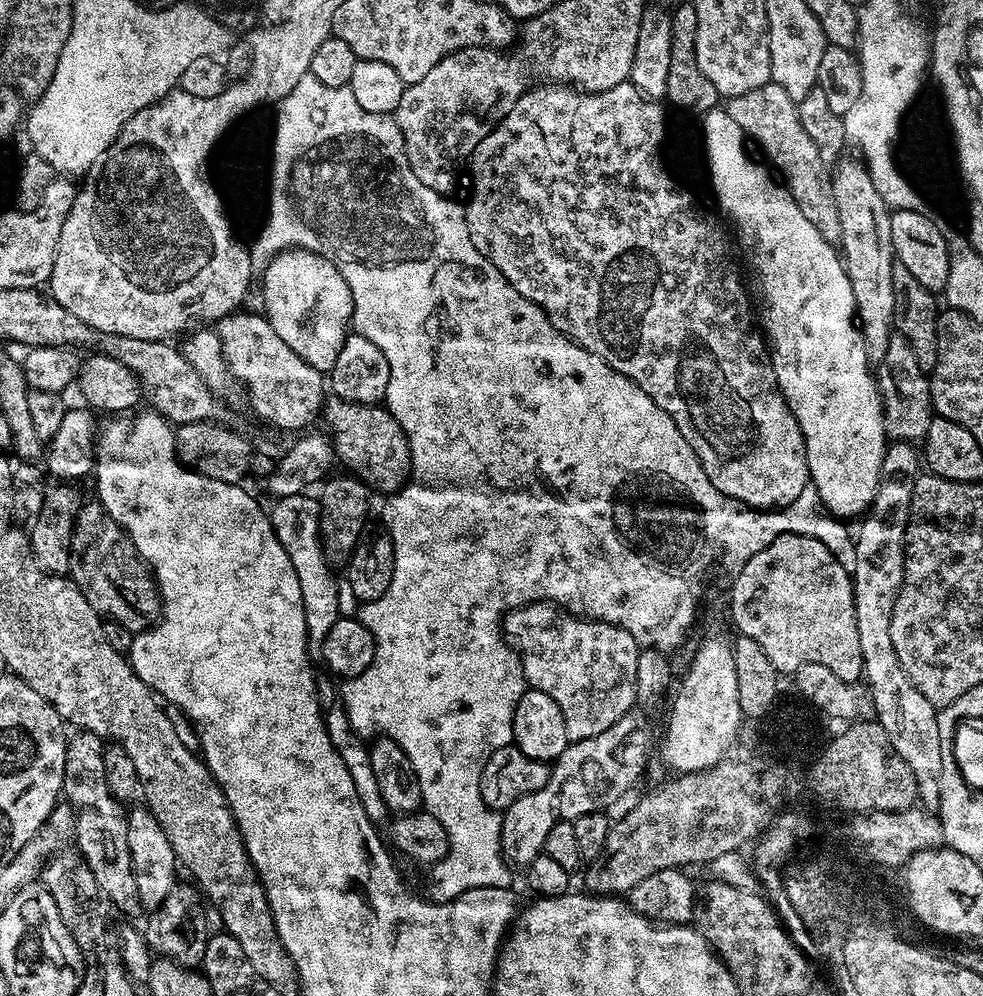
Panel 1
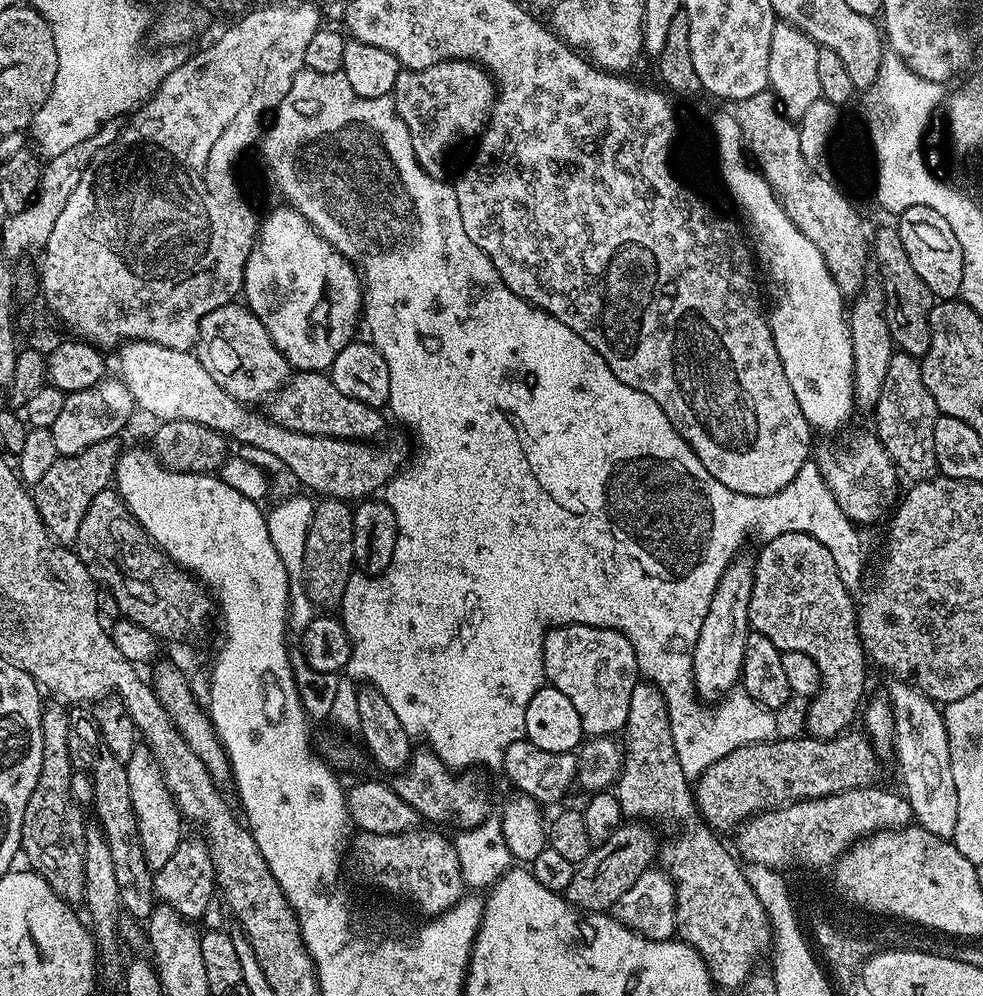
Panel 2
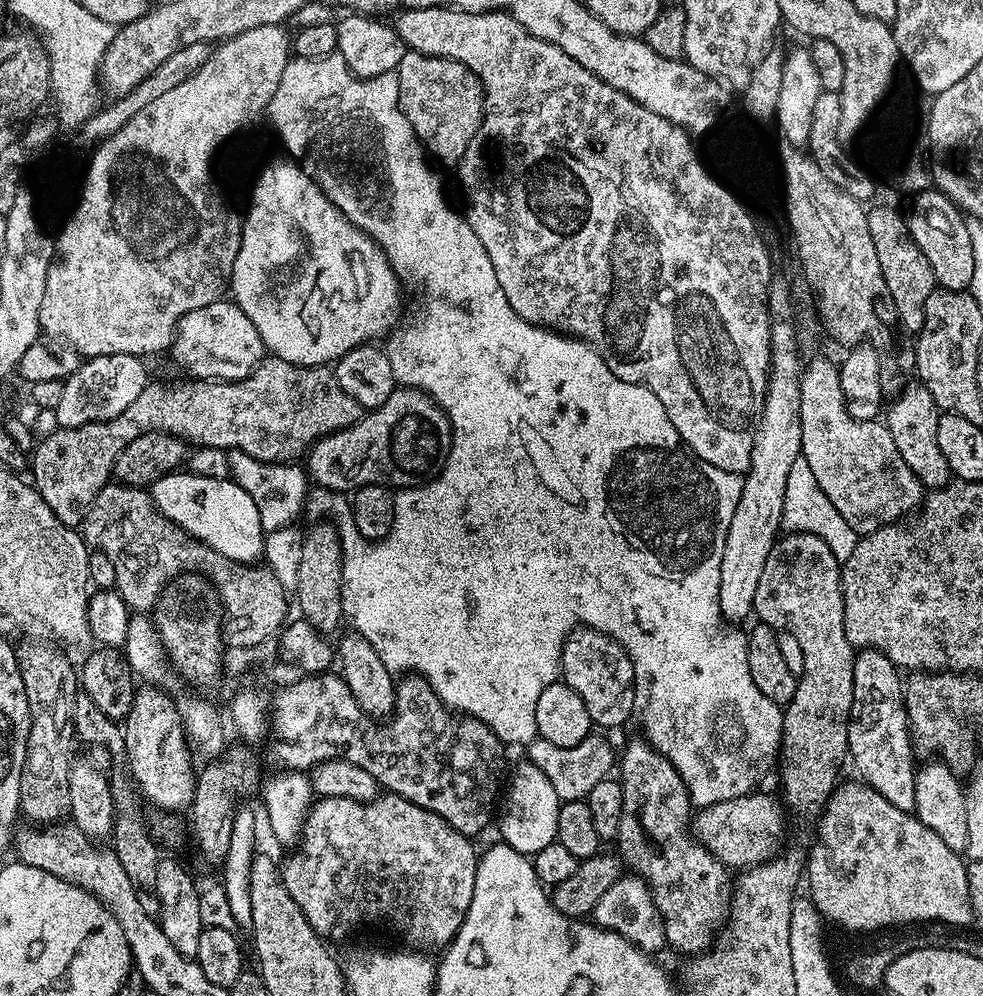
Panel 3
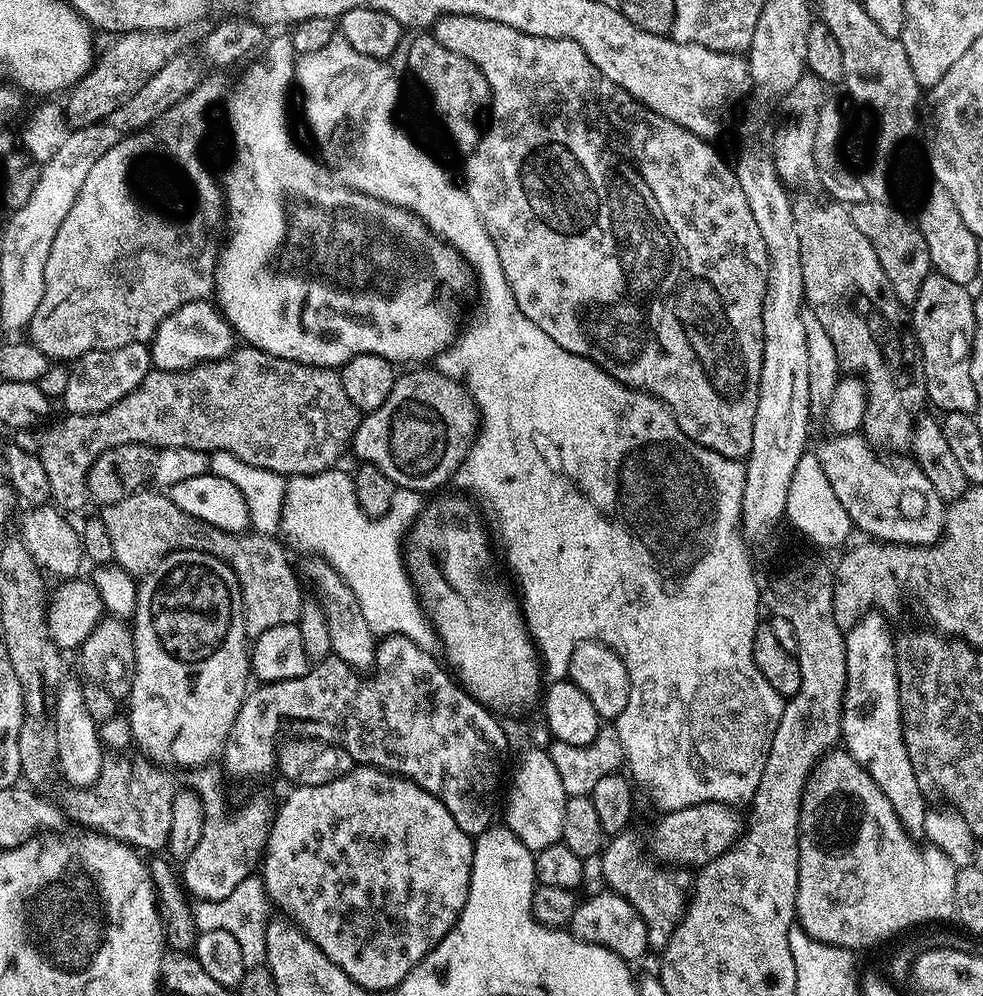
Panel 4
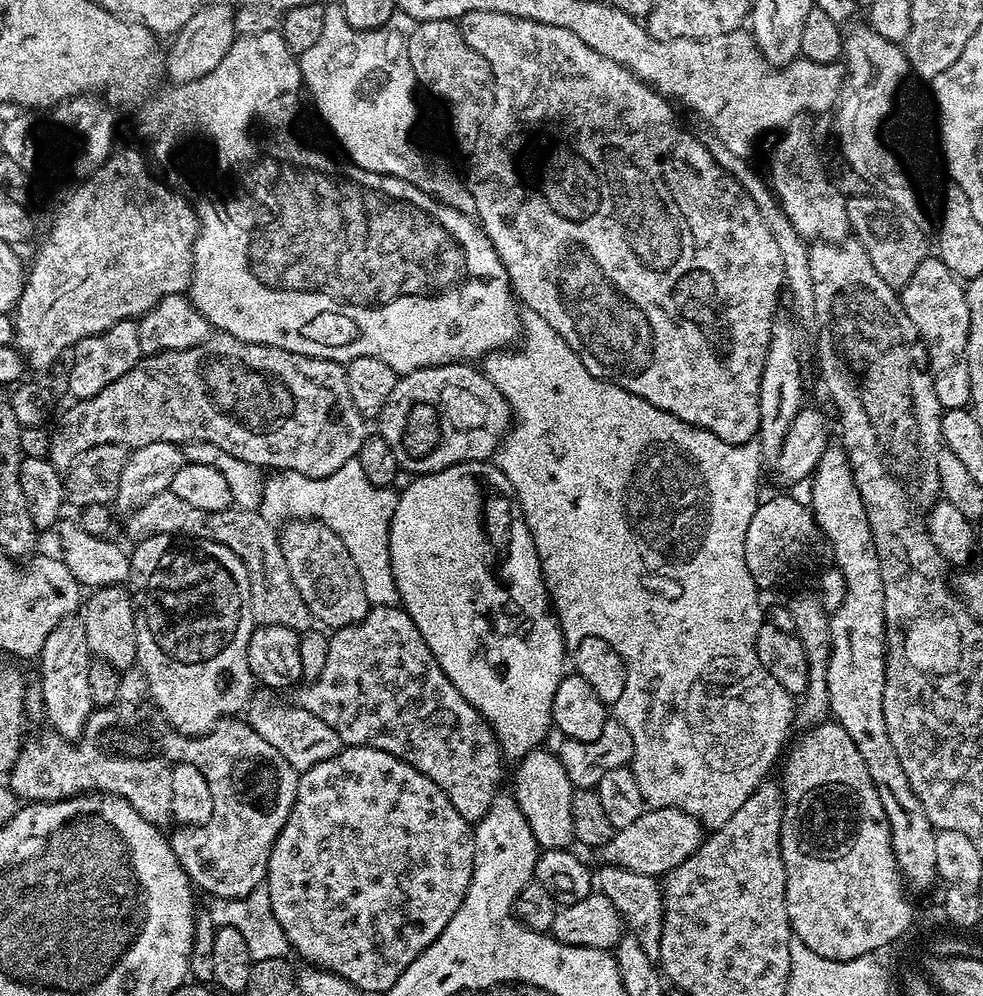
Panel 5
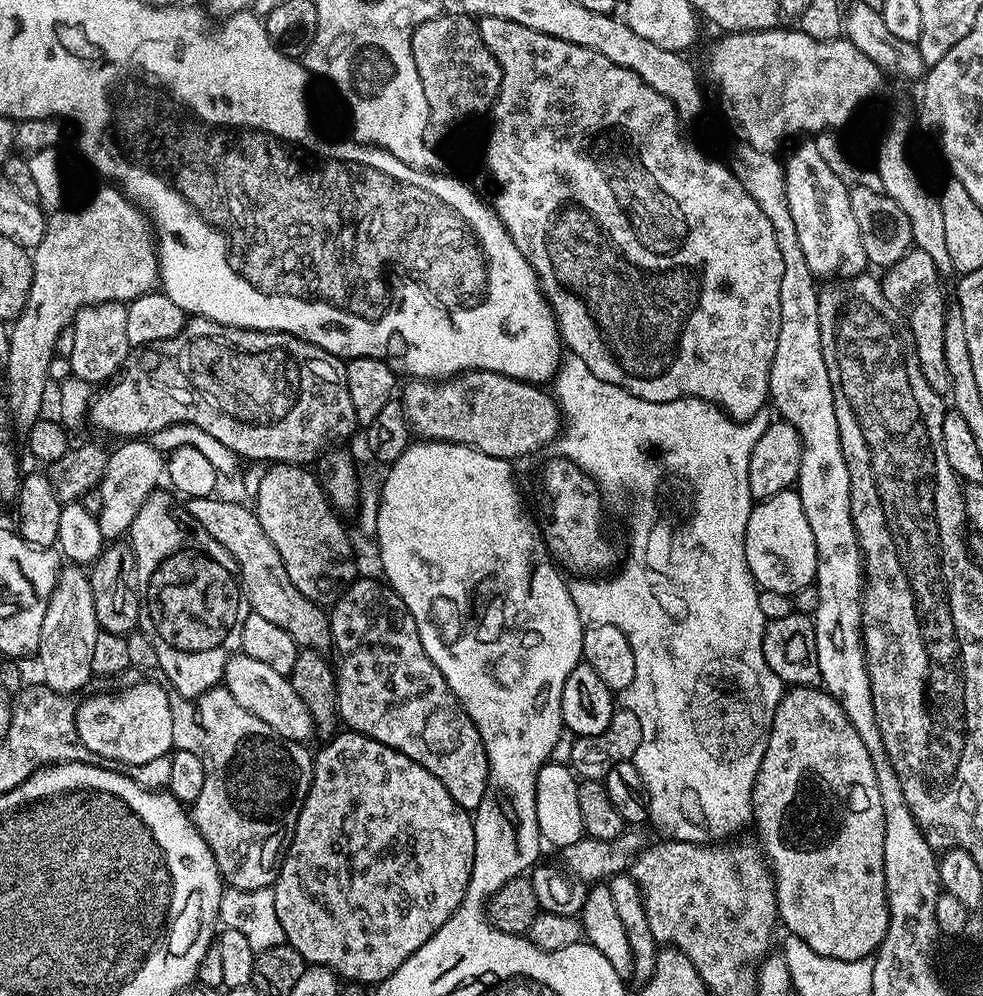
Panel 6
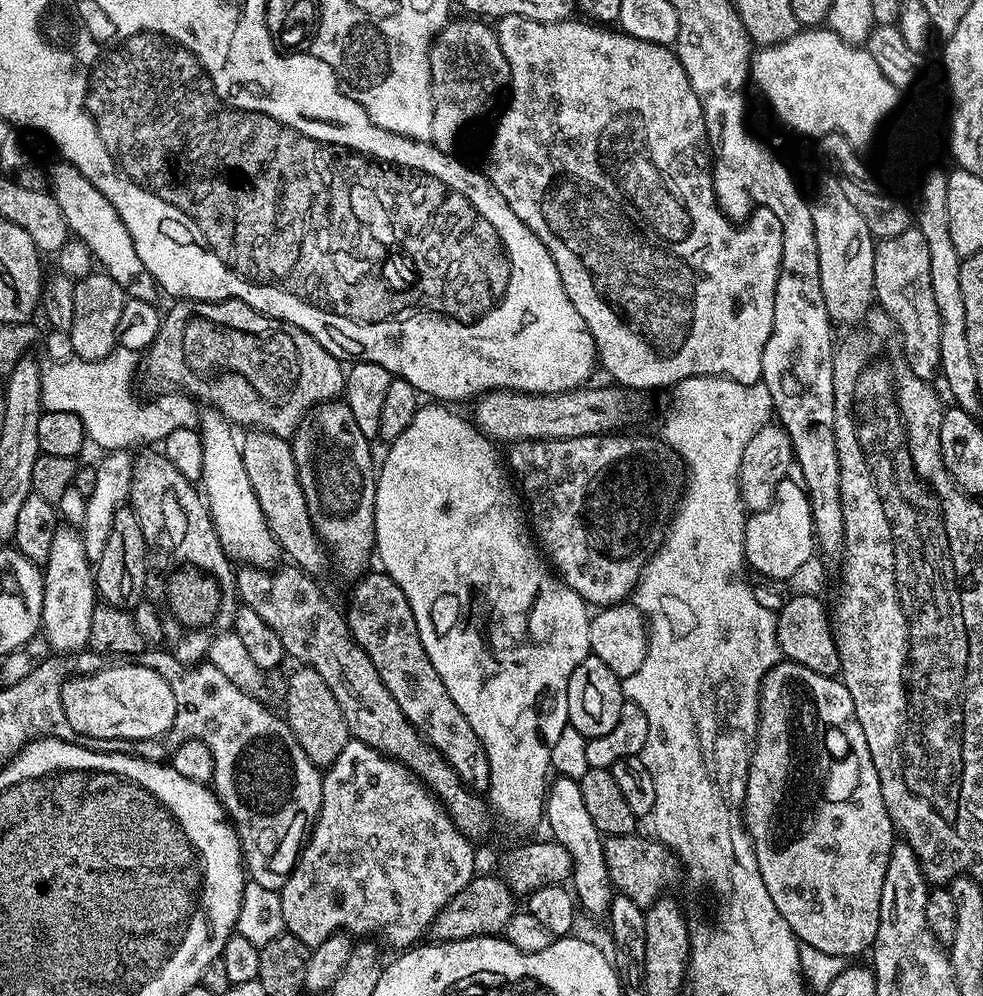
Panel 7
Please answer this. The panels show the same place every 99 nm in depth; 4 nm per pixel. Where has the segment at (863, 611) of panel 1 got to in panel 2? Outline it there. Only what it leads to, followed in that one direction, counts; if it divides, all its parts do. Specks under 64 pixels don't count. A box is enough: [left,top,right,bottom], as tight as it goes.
[886,682,958,840]

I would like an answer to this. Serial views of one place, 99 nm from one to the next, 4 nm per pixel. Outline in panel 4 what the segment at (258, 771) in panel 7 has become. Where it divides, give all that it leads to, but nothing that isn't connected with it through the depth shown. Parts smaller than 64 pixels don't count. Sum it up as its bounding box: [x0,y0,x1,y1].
[182,784,274,900]

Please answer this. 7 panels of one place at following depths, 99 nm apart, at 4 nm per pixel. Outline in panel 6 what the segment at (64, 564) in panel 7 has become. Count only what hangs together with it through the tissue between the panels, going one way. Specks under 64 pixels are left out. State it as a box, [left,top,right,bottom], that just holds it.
[40,563,100,694]

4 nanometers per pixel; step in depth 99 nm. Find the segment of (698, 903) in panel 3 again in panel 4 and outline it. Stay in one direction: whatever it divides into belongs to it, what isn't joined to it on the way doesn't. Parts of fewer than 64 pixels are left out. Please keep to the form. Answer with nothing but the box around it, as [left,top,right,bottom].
[598,830,693,950]

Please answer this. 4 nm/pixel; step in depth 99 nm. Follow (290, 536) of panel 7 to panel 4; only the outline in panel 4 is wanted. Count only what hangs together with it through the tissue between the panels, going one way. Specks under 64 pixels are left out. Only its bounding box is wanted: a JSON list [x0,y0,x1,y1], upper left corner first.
[302,554,378,673]

